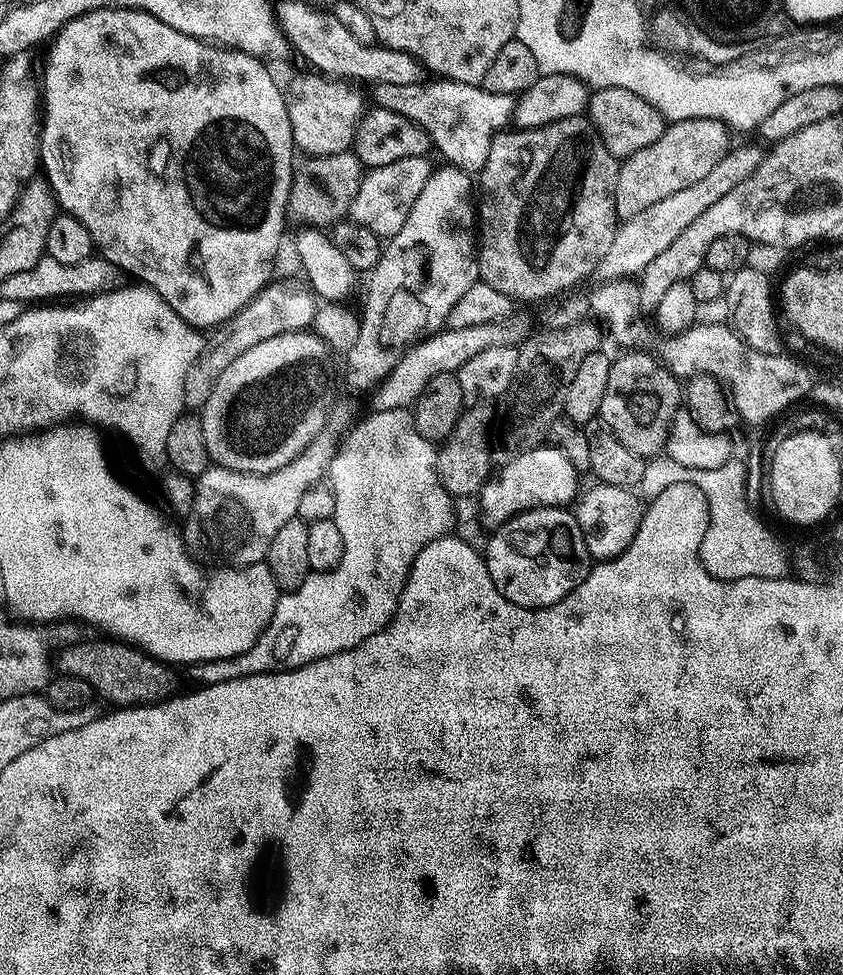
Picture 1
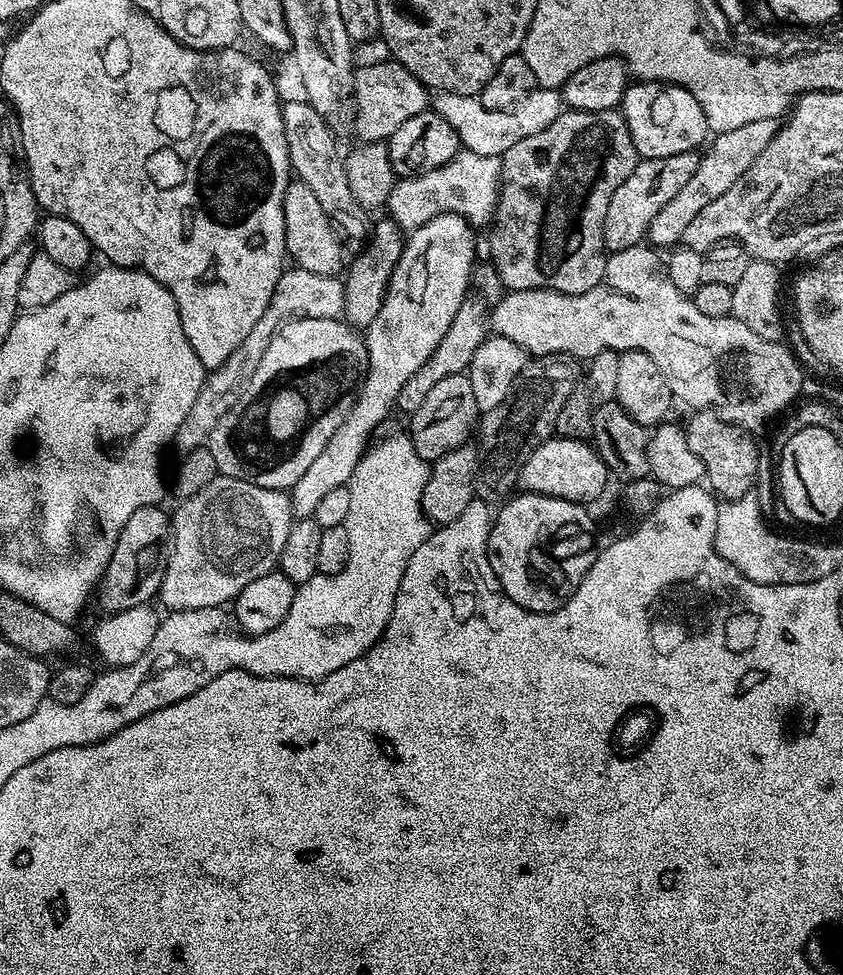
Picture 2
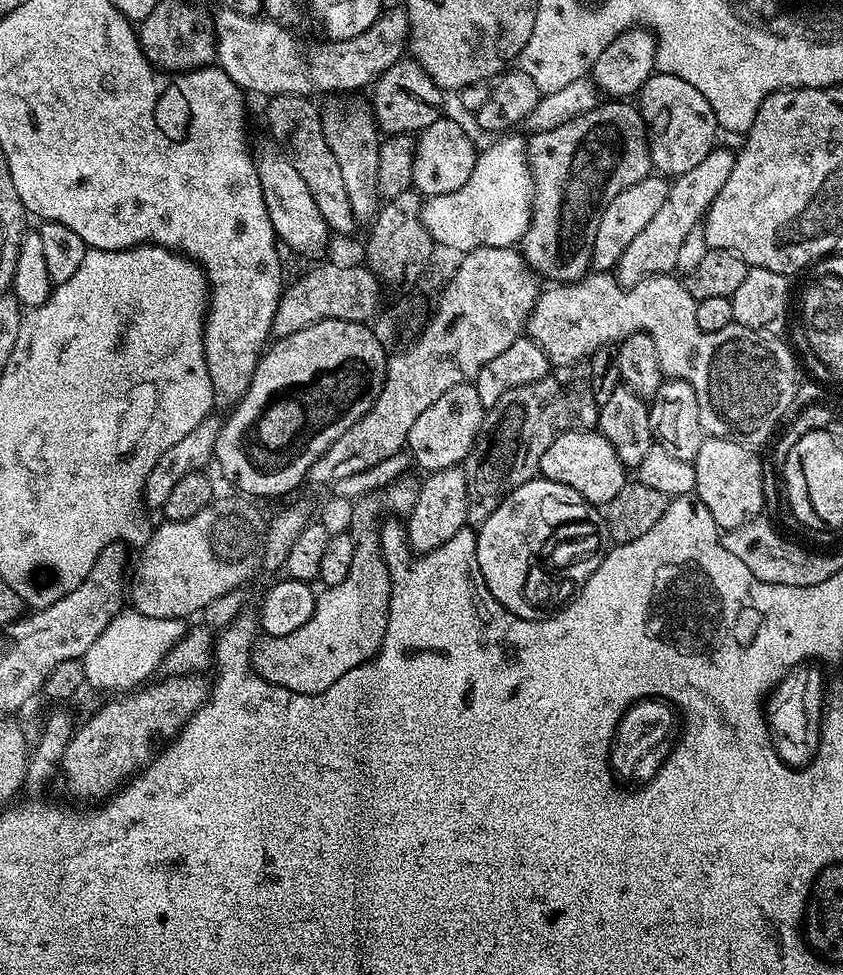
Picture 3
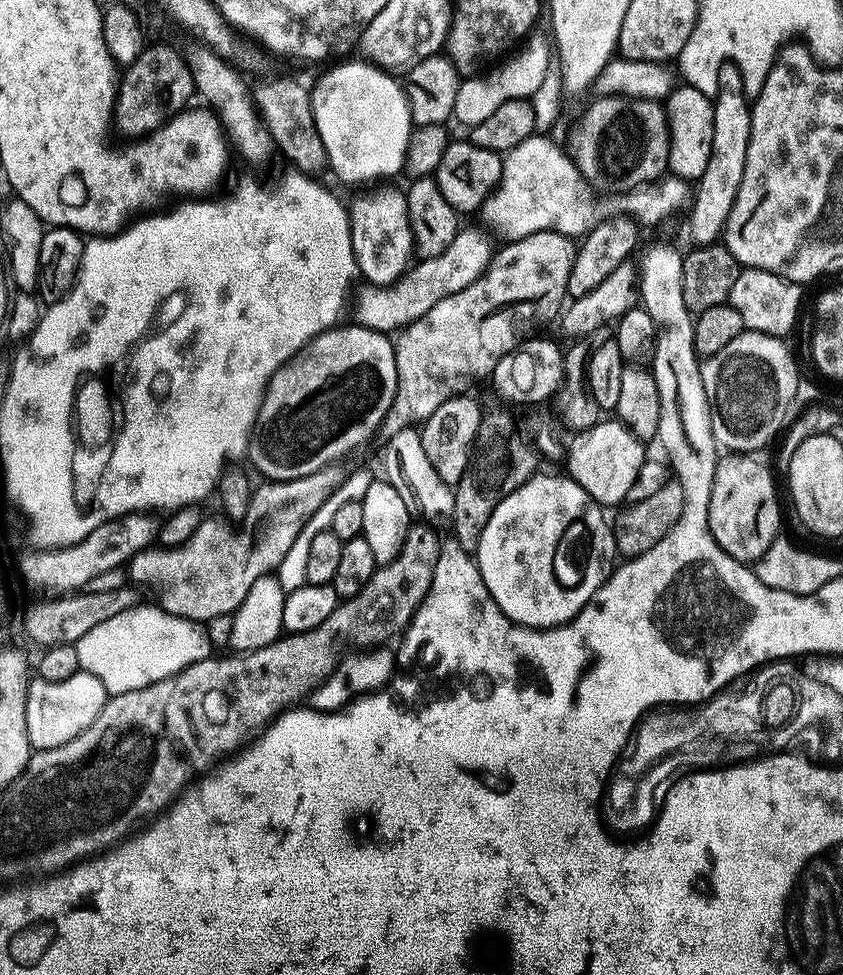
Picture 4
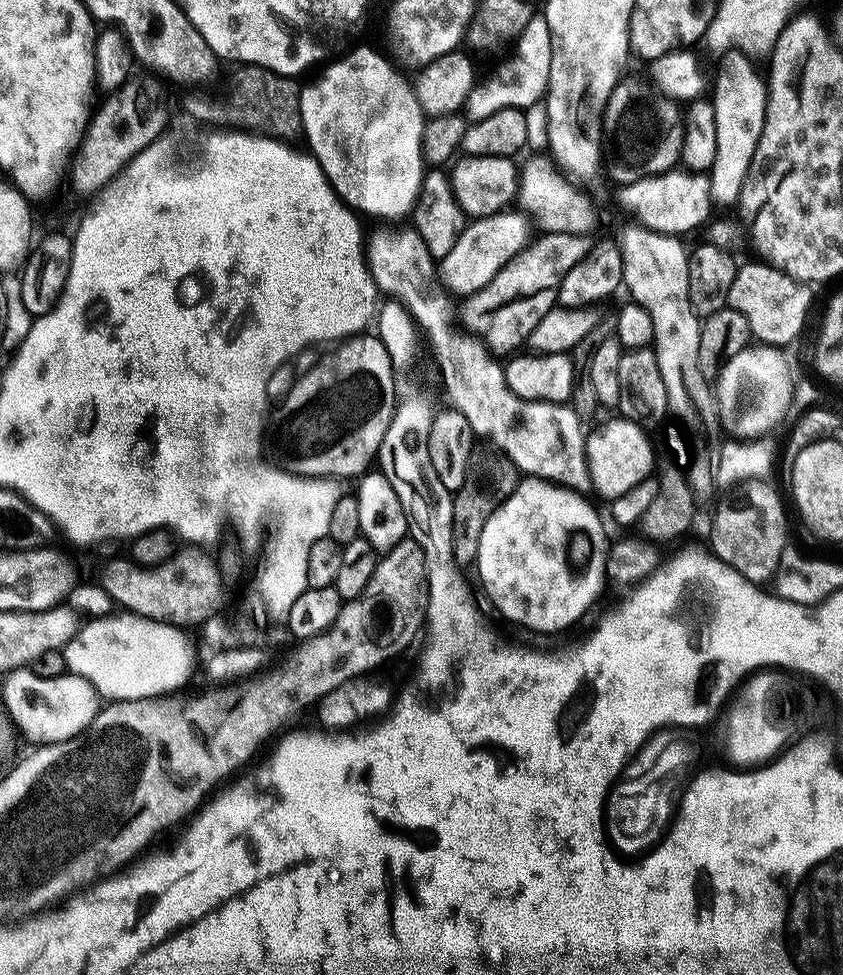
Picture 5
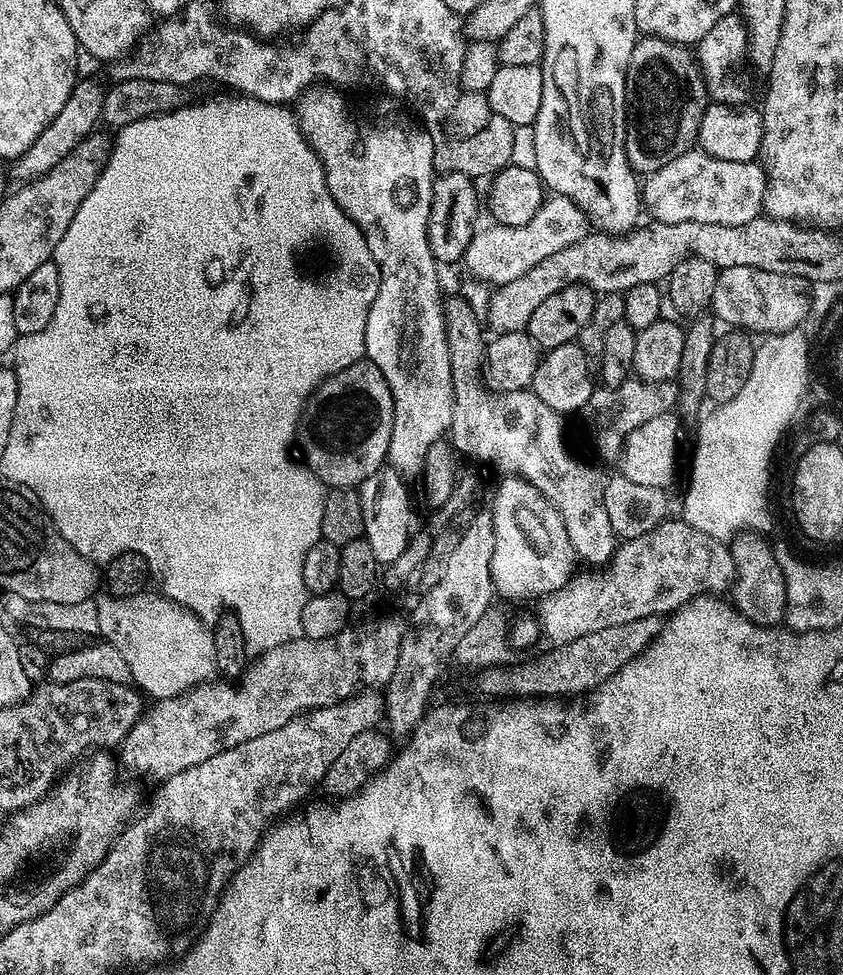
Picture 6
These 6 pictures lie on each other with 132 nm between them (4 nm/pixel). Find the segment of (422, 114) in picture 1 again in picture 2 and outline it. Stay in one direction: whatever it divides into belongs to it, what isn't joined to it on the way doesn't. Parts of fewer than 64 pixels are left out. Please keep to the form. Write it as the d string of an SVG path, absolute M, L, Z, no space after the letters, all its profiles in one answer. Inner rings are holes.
M539 86L508 111L488 110L475 96L439 92L434 98L435 112L453 126L461 145L467 151L482 154L483 157L500 157L515 143L538 134L539 130L546 130L560 116L563 108L563 97L557 89Z

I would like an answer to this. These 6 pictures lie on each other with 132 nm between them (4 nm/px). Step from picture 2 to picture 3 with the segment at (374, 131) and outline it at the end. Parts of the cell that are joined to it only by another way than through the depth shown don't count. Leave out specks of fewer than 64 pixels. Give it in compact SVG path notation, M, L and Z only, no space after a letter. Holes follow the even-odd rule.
M403 58L394 62L371 85L371 111L381 129L388 134L419 134L430 122L441 119L440 107L444 104L445 93L432 81L430 74L422 70L418 61Z

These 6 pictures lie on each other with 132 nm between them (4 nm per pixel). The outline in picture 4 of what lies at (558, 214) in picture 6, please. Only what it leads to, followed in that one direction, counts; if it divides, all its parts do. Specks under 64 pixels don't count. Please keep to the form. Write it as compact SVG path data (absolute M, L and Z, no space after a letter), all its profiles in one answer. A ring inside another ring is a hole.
M467 228L457 232L454 242L450 242L450 246L442 250L442 254L413 263L392 284L365 283L364 288L356 292L356 305L352 308L356 315L355 323L361 328L372 328L376 332L395 333L405 324L422 318L422 314L426 314L426 310L430 310L430 306L434 306L442 298L477 280L492 261L494 247L492 248L491 242L482 233L474 228Z

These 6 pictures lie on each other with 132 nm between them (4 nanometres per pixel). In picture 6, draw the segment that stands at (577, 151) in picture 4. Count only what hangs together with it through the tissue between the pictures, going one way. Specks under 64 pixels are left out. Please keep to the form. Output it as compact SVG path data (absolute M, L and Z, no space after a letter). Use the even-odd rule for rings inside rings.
M657 36L637 39L624 74L624 152L633 172L651 174L662 170L697 143L706 107L704 87L697 61L685 45Z

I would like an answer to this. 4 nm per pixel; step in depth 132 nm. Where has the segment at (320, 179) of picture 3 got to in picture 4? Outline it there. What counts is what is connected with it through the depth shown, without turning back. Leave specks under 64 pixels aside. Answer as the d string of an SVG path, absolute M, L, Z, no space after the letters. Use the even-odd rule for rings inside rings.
M288 76L277 80L268 80L265 84L255 85L254 99L256 109L266 122L274 138L279 155L285 156L292 163L291 167L305 174L320 174L328 168L326 146L322 146L322 137L318 135L318 126L314 126L314 110L309 85L299 84Z

